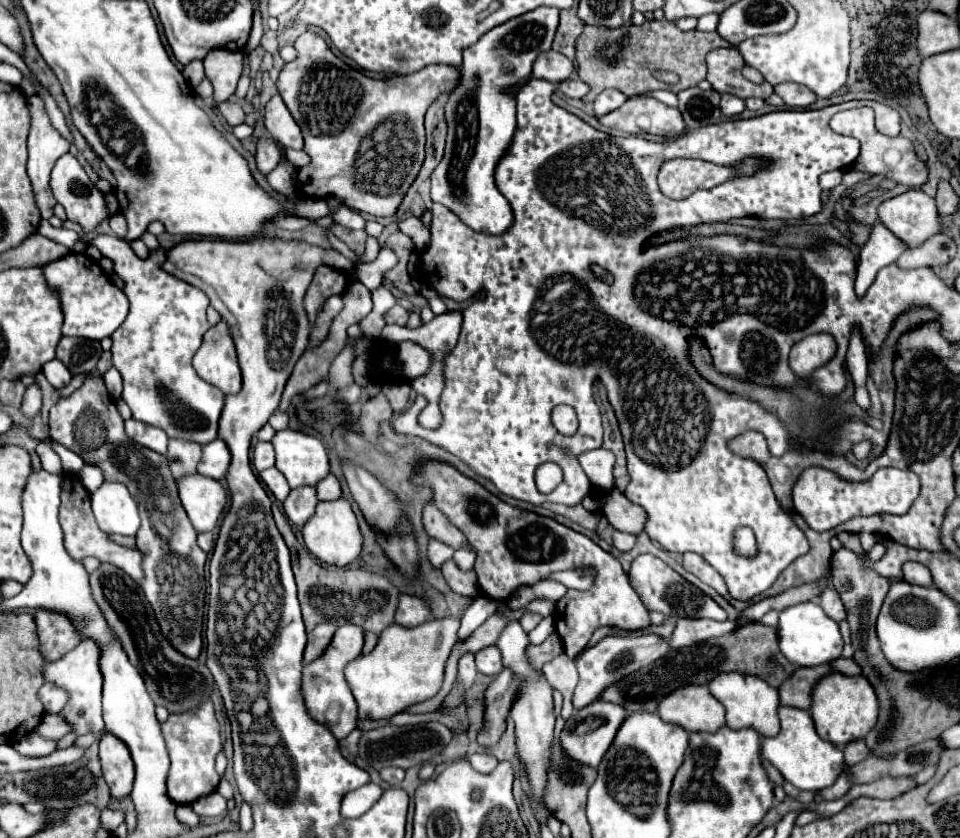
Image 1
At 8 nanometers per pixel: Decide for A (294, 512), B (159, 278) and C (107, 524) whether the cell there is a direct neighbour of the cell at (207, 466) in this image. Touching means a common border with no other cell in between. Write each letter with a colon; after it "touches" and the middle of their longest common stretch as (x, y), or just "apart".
A: apart
B: touches (210, 442)
C: apart

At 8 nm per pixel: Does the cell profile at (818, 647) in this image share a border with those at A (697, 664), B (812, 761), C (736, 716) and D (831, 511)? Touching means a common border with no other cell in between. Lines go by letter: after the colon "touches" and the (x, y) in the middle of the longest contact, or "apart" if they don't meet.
A: touches (780, 650)
B: apart
C: apart
D: apart

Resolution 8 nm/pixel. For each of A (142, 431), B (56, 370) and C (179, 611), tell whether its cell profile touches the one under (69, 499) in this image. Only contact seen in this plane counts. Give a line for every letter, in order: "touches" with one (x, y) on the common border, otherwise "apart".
A: apart
B: apart
C: touches (141, 564)

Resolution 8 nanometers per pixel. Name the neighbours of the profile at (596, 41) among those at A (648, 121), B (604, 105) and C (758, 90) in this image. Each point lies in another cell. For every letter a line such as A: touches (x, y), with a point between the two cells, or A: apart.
A: touches (635, 95)
B: touches (611, 88)
C: touches (705, 57)

